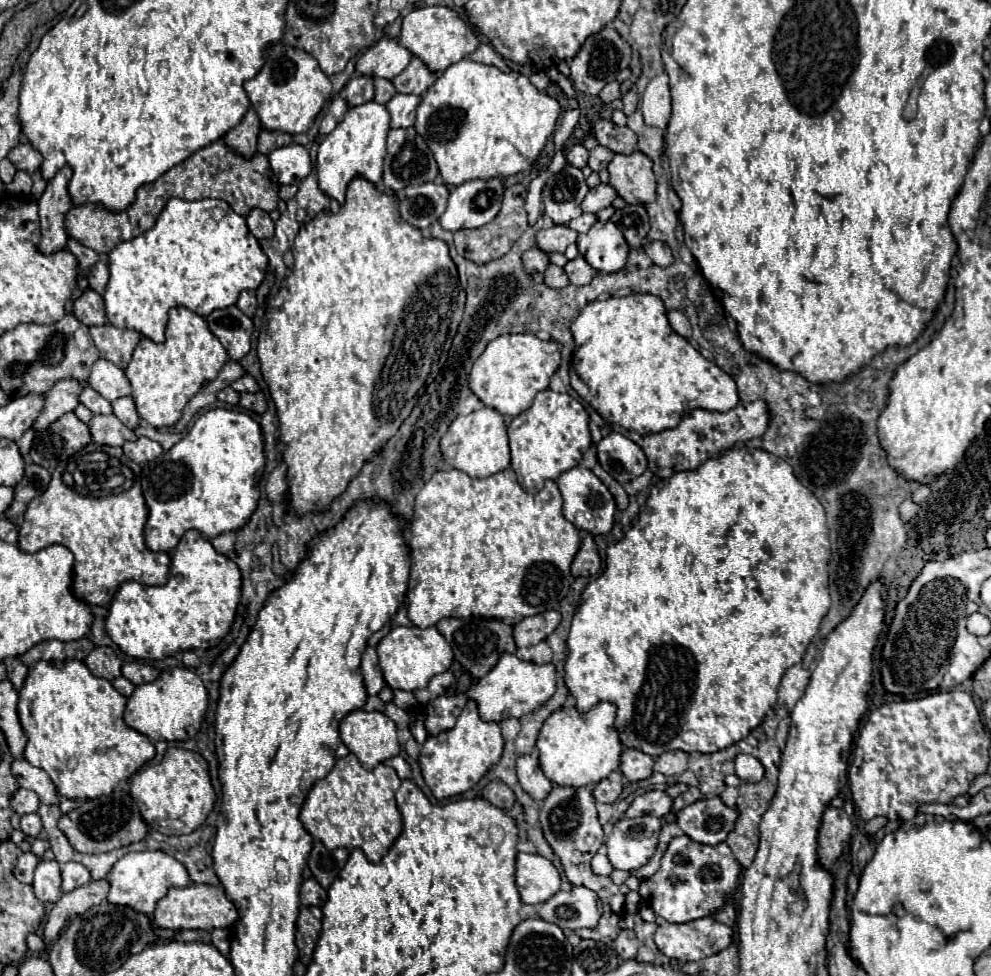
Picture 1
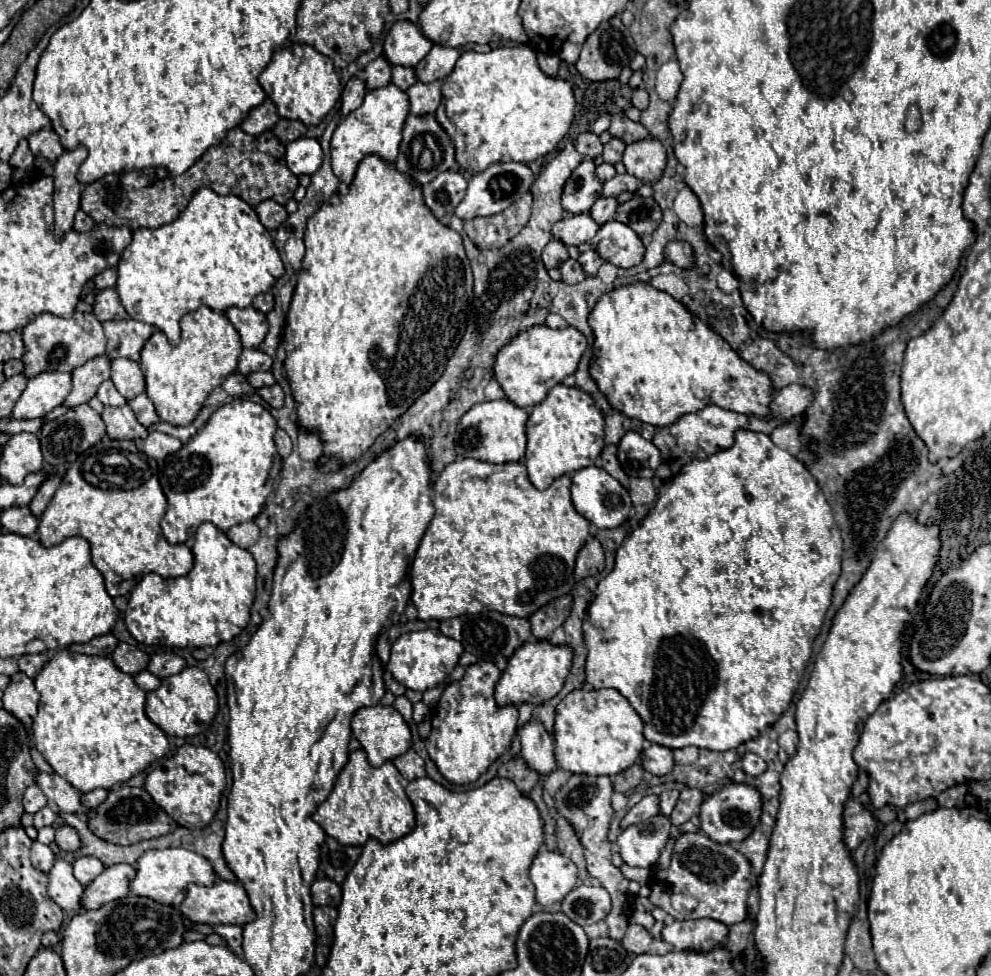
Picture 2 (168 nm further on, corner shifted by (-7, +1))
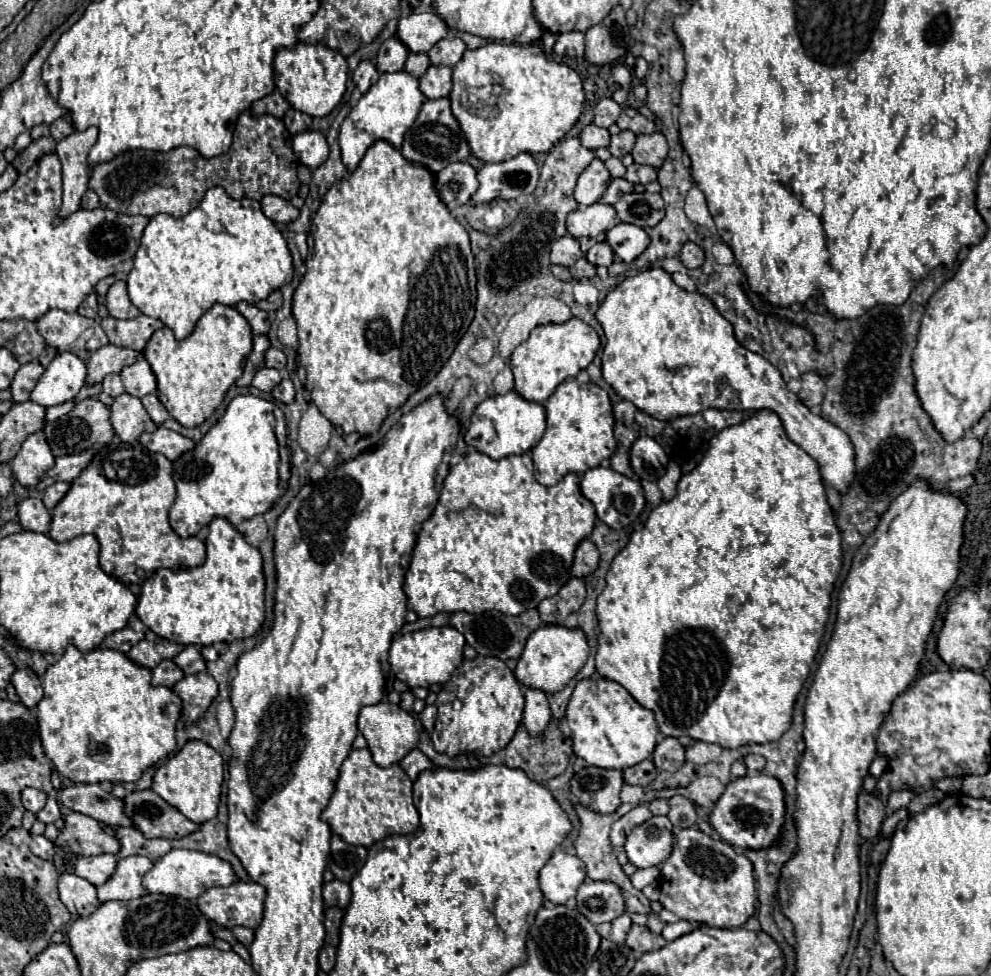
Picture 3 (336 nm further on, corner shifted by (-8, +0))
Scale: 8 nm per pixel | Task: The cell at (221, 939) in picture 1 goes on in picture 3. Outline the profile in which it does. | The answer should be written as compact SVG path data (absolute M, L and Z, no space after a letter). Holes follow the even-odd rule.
M233 927L231 933L233 933L235 939L237 939L239 943L243 943L245 947L249 947L251 941L253 941L253 929L249 929L249 927Z

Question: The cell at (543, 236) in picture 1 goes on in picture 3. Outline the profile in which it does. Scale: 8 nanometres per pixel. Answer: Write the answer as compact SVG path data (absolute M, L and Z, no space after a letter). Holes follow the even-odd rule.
M593 203L589 207L581 205L567 217L567 233L575 239L597 237L599 233L609 231L617 223L619 221L611 205L603 205L603 203Z

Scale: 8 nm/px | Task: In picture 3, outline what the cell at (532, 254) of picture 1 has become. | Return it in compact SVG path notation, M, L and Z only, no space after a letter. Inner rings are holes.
M565 235L559 241L555 241L551 247L551 255L549 255L553 265L563 265L563 267L571 267L581 257L583 253L579 249L579 241L573 239L571 235Z

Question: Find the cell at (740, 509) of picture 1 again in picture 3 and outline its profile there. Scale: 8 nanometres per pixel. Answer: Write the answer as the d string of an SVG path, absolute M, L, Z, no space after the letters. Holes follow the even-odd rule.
M757 411L753 417L739 425L719 431L709 445L703 461L689 473L685 473L677 485L677 495L671 501L663 501L649 513L649 519L641 531L635 531L627 547L613 559L607 573L607 587L597 597L597 621L599 621L599 647L595 655L597 673L623 685L631 697L655 713L657 727L667 737L691 737L695 741L715 743L725 749L735 749L753 743L777 741L791 725L795 699L809 675L811 663L817 655L825 623L829 617L831 591L841 571L841 535L835 525L833 511L827 503L819 465L787 435L773 411Z

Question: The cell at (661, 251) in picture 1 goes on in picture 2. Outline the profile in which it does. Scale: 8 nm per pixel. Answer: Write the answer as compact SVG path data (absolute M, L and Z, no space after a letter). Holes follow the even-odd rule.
M670 242L670 246L666 246L666 258L680 268L694 266L694 250L688 242Z

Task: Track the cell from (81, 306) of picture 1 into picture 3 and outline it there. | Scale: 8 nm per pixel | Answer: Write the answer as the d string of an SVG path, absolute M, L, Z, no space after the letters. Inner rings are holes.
M115 281L105 297L105 305L111 317L115 319L133 319L139 315L139 309L133 307L133 303L127 297L127 289L125 289L125 281Z

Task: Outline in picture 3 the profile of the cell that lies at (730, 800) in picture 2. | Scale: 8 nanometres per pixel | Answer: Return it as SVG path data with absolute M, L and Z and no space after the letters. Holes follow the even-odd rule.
M745 775L727 785L725 793L715 803L709 815L709 823L725 843L739 845L743 849L747 847L761 849L761 847L769 847L779 837L783 815L785 815L785 803L783 803L783 789L779 781L767 775L755 775L755 777Z

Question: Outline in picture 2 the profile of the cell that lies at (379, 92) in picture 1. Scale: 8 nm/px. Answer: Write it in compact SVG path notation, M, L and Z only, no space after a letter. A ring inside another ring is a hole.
M392 66L392 82L394 82L396 86L400 86L402 90L408 90L408 88L416 82L416 72L414 72L414 68Z

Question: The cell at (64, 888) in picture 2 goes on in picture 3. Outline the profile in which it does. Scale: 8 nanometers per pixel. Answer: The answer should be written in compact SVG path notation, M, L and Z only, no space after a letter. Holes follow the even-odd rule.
M65 871L59 875L57 887L59 887L59 895L61 895L63 905L75 917L91 915L99 907L95 887L71 871Z

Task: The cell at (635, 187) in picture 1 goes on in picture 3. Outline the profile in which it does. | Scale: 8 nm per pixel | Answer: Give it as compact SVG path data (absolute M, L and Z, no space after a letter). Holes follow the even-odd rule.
M655 131L651 135L639 135L631 155L633 155L635 163L659 169L667 157L667 141L665 141L663 133Z

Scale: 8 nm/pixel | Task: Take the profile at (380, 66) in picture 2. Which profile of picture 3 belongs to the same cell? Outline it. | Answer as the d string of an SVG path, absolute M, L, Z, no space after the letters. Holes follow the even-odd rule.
M391 37L387 39L379 53L377 53L377 71L379 73L395 73L395 71L401 71L405 61L407 61L407 47L397 39L397 37Z

